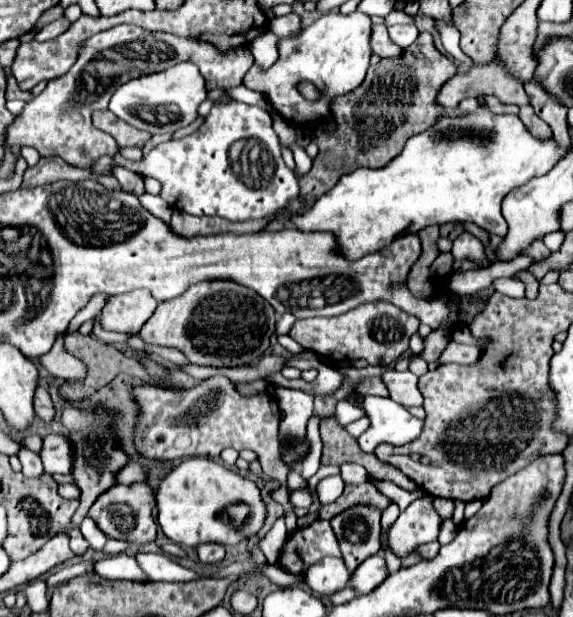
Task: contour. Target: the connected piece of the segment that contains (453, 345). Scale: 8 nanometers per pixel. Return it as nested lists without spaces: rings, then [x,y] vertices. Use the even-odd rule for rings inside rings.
[[[450,341],[439,359],[428,364],[428,370],[434,370],[438,366],[450,362],[470,365],[476,362],[481,354],[482,350],[477,345],[466,345]]]

